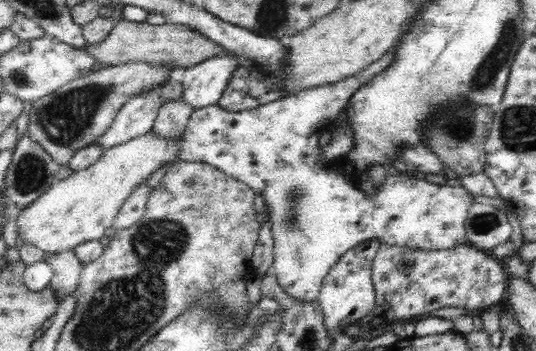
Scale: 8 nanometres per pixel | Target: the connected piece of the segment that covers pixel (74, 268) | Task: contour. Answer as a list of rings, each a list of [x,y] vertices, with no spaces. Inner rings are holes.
[[[64,250],[64,252],[46,252],[44,254],[46,264],[52,266],[54,278],[52,288],[56,288],[58,298],[66,296],[68,292],[76,290],[80,284],[80,276],[84,270],[84,262],[76,258],[76,250]]]

